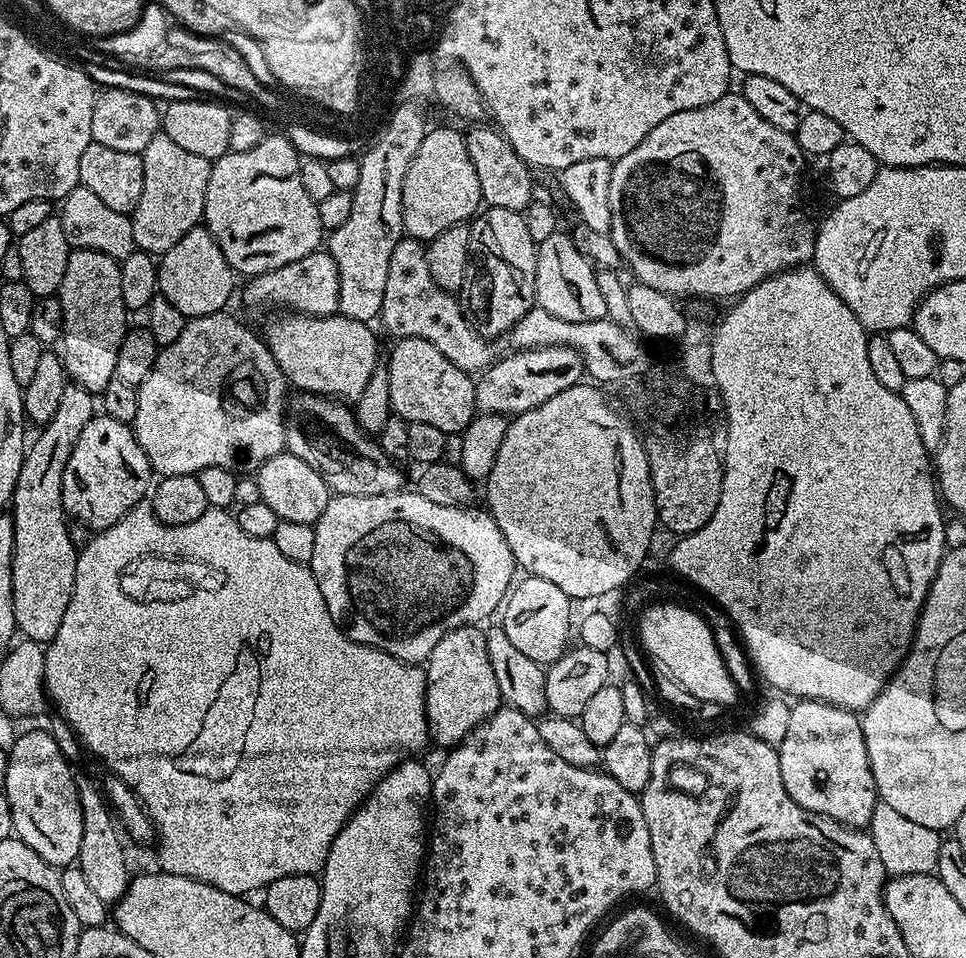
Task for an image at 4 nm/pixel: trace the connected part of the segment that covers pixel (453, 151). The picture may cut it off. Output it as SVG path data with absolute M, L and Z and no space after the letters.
M452 128L428 130L404 175L402 214L405 233L421 242L432 241L448 228L471 221L481 204L478 170L466 152L464 132L455 132Z

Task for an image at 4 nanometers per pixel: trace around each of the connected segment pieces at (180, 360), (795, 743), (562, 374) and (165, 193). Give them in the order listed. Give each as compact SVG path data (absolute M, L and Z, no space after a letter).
M222 311L206 314L205 316L191 317L185 323L182 335L174 342L170 342L170 346L160 348L157 351L156 361L150 370L150 374L146 374L146 378L137 387L138 414L130 427L132 433L138 438L138 446L142 446L142 450L146 450L146 458L150 458L150 466L157 477L163 478L174 474L194 476L210 466L233 470L255 470L261 468L267 460L274 458L279 452L285 451L284 421L286 419L286 401L290 395L290 385L284 379L284 372L278 366L278 362L268 348L267 343L261 337L259 340L242 321L235 320L234 317L228 315L227 311Z
M797 699L790 707L790 722L786 722L785 737L778 746L782 786L789 799L801 811L813 817L825 816L836 824L845 824L848 830L867 829L878 801L860 722L861 717L857 713L847 712L844 708L835 708L817 700Z
M540 347L517 349L502 360L497 359L477 379L475 398L479 411L517 416L537 408L555 394L581 383L586 369L580 353L570 347Z
M158 134L146 146L144 157L144 185L136 211L131 213L134 242L139 251L163 254L183 238L191 228L204 219L206 182L210 182L212 161L182 150L170 137Z

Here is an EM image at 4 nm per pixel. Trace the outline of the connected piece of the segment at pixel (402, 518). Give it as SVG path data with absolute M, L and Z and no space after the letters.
M401 490L390 494L370 494L369 496L333 495L328 501L326 510L322 510L322 518L314 525L314 558L311 562L312 573L318 582L318 590L322 590L322 598L326 602L326 610L330 610L330 618L343 630L355 644L365 644L371 648L382 650L404 664L423 665L429 654L438 646L442 634L452 632L456 628L476 626L492 611L503 605L510 589L513 587L512 571L517 571L518 565L512 558L512 551L496 524L487 511L478 512L474 506L455 508L454 506L438 506L438 502L430 502L419 490Z

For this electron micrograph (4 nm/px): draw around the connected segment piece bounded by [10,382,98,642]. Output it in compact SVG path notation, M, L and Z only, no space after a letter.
M69 382L62 399L58 401L54 418L50 418L50 422L37 431L40 433L37 434L36 441L27 445L22 470L18 470L18 482L10 501L10 515L14 522L14 618L19 635L30 640L52 640L54 634L58 634L58 626L62 626L66 606L70 606L76 577L78 544L72 541L72 536L68 533L70 517L64 511L62 502L62 474L66 470L66 462L70 462L70 454L74 454L78 434L82 434L86 422L90 422L97 412L98 404L93 393L87 392L81 384Z

